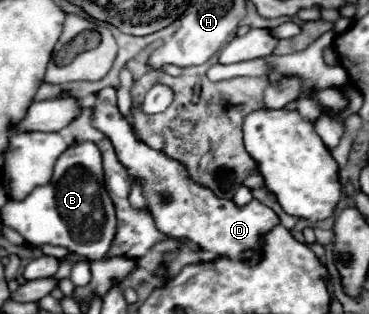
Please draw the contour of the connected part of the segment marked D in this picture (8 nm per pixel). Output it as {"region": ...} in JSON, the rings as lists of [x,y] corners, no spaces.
{"region":[[[113,86],[97,92],[91,124],[111,140],[119,162],[125,166],[129,176],[137,178],[141,184],[147,210],[161,234],[169,238],[191,240],[203,252],[215,254],[215,258],[225,256],[231,260],[245,260],[249,264],[257,264],[261,260],[261,240],[279,224],[279,216],[269,206],[261,204],[259,200],[251,200],[247,206],[239,208],[233,200],[219,198],[211,188],[193,182],[181,162],[169,158],[161,150],[149,148],[145,142],[135,138],[129,118],[119,112]]]}

